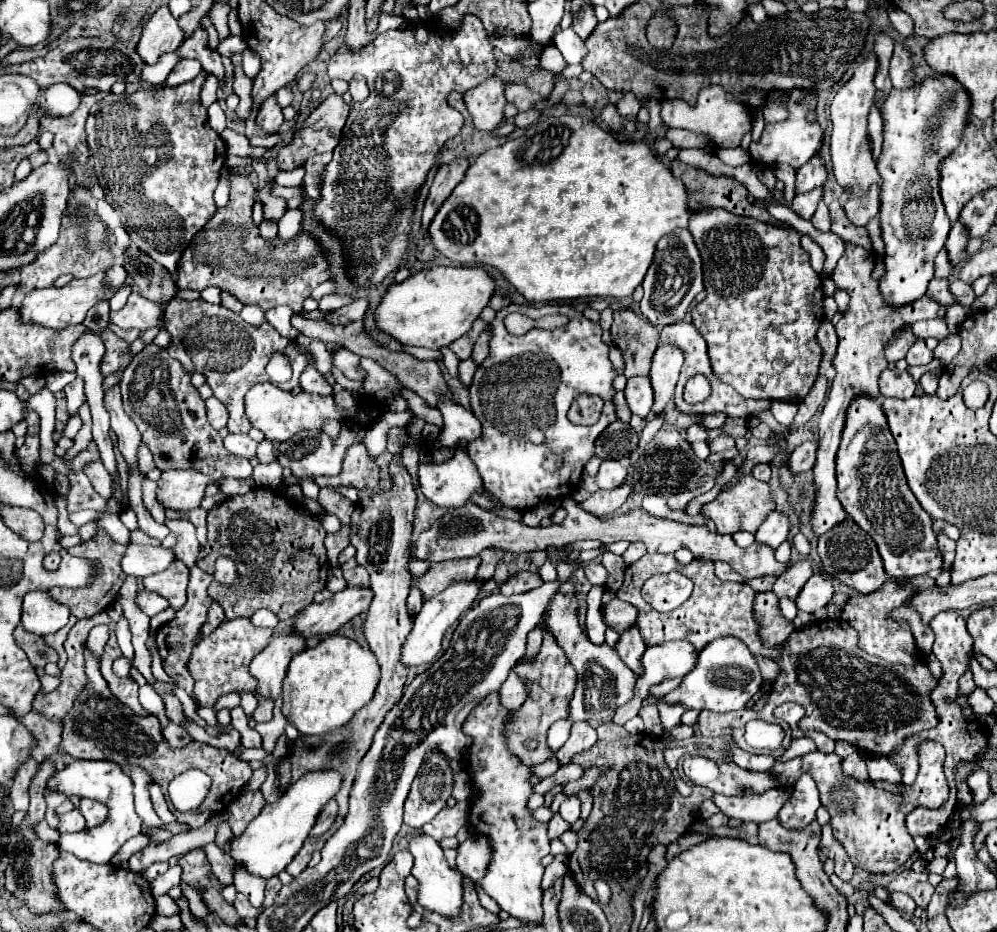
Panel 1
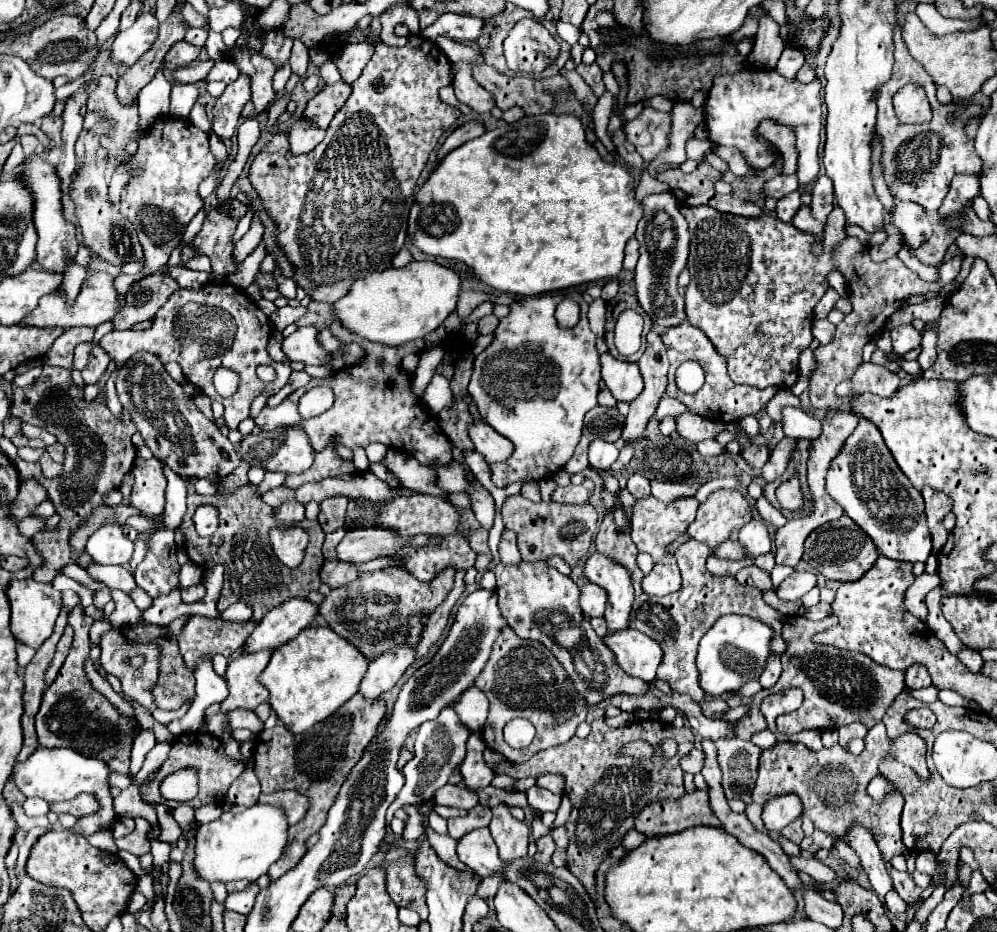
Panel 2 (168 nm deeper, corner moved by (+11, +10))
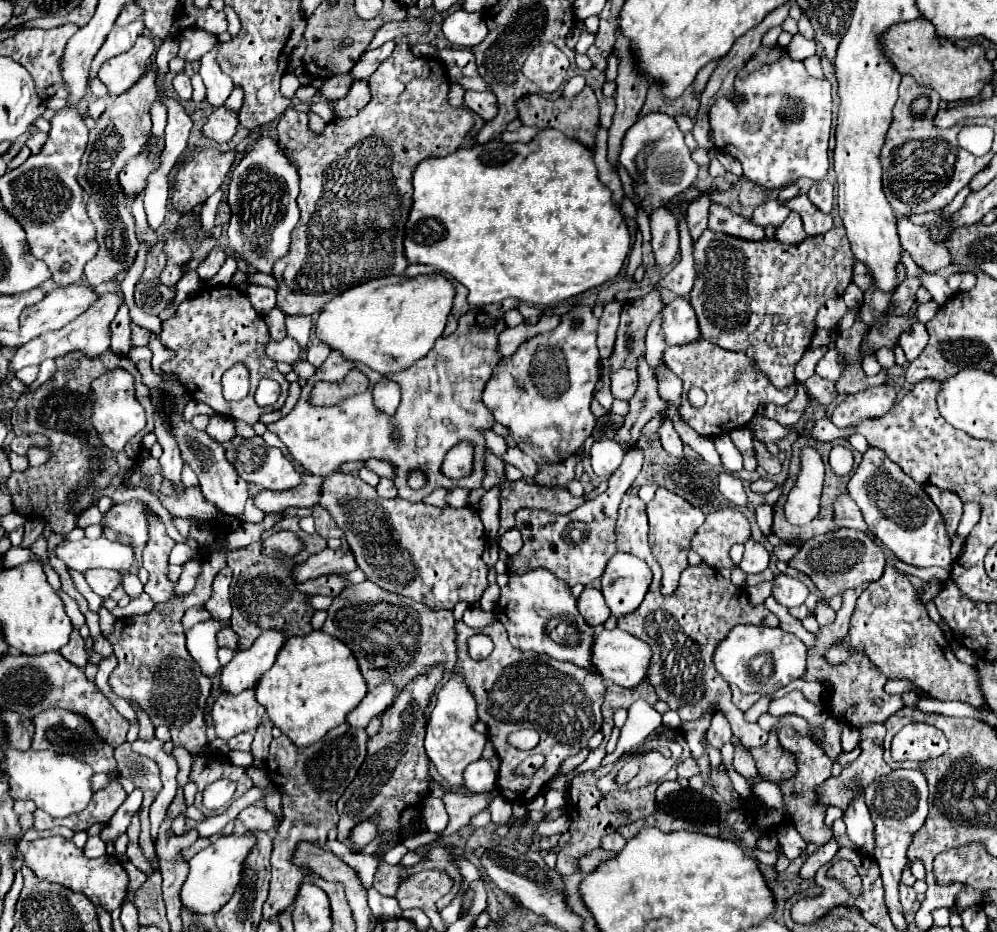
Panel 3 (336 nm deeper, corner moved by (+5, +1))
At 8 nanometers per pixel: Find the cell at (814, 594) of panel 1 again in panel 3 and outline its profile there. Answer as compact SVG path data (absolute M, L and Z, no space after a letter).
M778 574L774 578L774 590L772 590L772 596L776 598L778 604L786 606L786 608L794 608L794 606L800 606L804 604L806 596L808 596L808 588L792 578L792 576L786 576L786 574Z

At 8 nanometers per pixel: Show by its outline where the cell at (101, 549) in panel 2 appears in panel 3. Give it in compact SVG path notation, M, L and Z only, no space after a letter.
M104 536L98 540L82 538L80 542L58 546L56 554L68 568L78 572L86 572L90 568L112 568L118 572L128 572L134 562L132 548L112 542Z

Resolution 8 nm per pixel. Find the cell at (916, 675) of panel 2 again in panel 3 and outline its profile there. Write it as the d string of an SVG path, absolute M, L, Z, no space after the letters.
M888 680L886 682L886 690L888 694L904 694L904 692L914 692L918 694L922 700L932 700L930 696L924 696L924 692L920 692L920 688L916 688L910 680Z

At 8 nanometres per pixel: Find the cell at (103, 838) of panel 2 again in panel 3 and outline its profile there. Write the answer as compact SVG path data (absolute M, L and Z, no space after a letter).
M90 836L88 842L86 842L86 846L84 846L84 854L86 854L88 858L96 858L96 856L106 854L106 844L104 844L104 840L102 840L100 836Z

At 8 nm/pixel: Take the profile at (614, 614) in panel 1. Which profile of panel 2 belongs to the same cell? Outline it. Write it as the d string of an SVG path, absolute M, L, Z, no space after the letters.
M588 581L580 589L580 605L582 605L584 615L602 617L604 615L604 607L606 607L606 591Z

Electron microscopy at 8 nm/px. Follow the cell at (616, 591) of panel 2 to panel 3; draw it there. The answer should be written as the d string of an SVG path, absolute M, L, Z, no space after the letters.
M616 552L602 574L602 594L606 598L612 616L628 616L636 606L642 604L648 586L652 582L652 572L644 560L632 554Z

